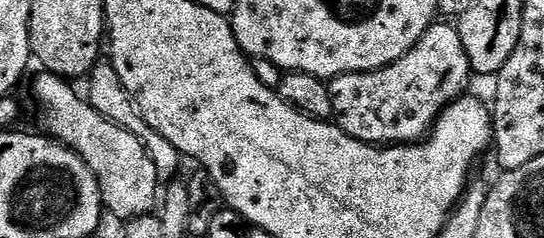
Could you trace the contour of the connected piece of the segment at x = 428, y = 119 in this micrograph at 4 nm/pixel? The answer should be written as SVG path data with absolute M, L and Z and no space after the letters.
M451 23L431 25L417 39L417 43L401 59L389 63L384 69L374 69L368 73L346 73L340 77L330 78L329 95L333 103L331 112L334 124L339 126L345 135L367 145L386 147L388 145L409 145L418 143L428 136L432 125L440 113L456 98L464 96L467 80L473 77L469 57L461 44L458 28Z

